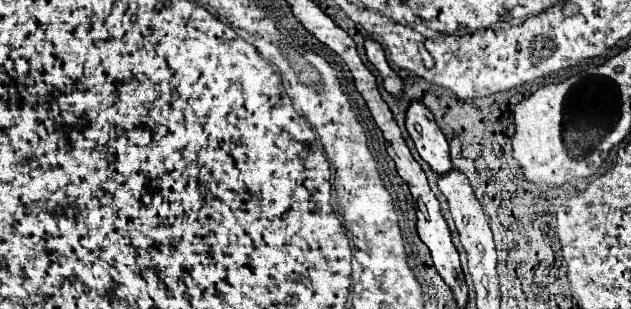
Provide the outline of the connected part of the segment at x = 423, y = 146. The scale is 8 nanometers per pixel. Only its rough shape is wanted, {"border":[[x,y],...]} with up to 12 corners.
{"border":[[411,102],[405,126],[437,176],[455,168],[449,144],[423,102]]}

